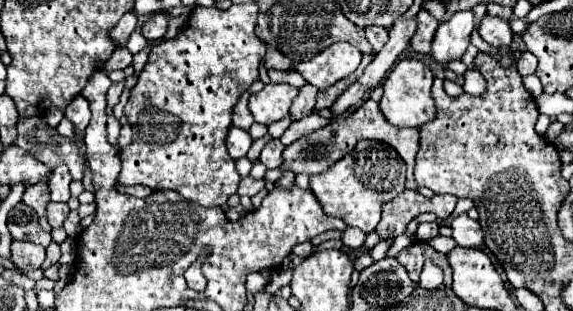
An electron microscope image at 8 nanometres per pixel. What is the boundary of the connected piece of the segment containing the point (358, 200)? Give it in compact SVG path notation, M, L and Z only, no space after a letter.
M364 139L358 141L350 155L344 155L338 163L334 163L334 167L324 173L310 175L310 189L324 207L326 215L340 217L346 225L370 233L380 221L382 203L394 199L404 191L404 179L406 163L400 159L400 155L388 145L384 149L384 143Z

